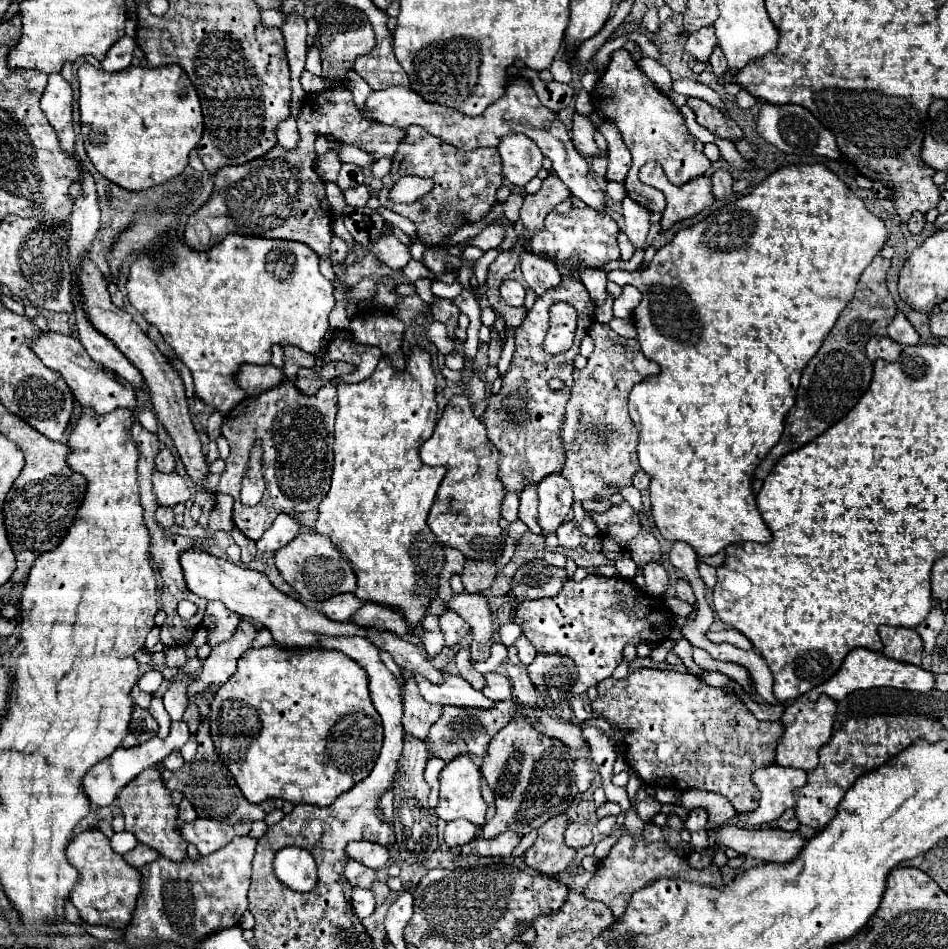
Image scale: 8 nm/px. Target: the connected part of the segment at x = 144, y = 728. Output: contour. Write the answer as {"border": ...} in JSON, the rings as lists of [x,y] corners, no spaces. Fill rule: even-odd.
{"border":[[[134,707],[132,719],[128,725],[128,733],[126,733],[126,739],[122,741],[122,747],[140,745],[140,743],[144,743],[156,735],[158,735],[158,723],[154,721],[154,717],[146,709]]]}

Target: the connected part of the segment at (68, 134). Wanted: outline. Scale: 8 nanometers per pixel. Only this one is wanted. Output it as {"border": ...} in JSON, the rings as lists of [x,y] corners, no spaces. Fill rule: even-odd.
{"border":[[[48,75],[48,85],[40,99],[40,109],[44,111],[50,125],[60,137],[60,145],[68,155],[74,155],[74,127],[72,127],[72,87],[60,75]]]}

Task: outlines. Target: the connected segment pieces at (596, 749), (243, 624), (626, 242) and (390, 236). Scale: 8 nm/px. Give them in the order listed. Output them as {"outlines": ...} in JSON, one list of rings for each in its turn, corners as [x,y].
{"outlines":[[[[580,725],[582,729],[582,735],[588,743],[588,749],[590,749],[590,759],[598,765],[598,773],[602,777],[602,785],[608,785],[612,783],[612,767],[614,767],[614,761],[616,761],[616,751],[614,751],[614,745],[612,741],[598,729],[598,727],[590,727],[590,725]]],[[[240,619],[234,635],[228,639],[228,641],[222,641],[220,645],[212,647],[212,653],[208,659],[204,659],[204,665],[202,665],[202,675],[198,681],[194,681],[190,687],[188,687],[188,693],[194,695],[202,689],[208,689],[208,687],[214,687],[214,685],[222,685],[226,683],[232,673],[236,671],[236,661],[238,657],[252,647],[252,639],[256,637],[256,627],[246,621],[246,619]]],[[[618,233],[618,247],[620,247],[620,251],[622,251],[622,257],[620,259],[630,259],[632,257],[632,253],[634,253],[634,247],[632,247],[632,243],[630,243],[630,239],[626,237],[626,233]]],[[[388,223],[384,225],[380,237],[368,245],[368,251],[372,251],[382,263],[386,263],[392,269],[402,269],[412,259],[408,247],[396,239]]]]}

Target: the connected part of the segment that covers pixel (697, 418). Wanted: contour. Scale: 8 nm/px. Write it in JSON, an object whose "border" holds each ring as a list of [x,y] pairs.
{"border":[[[822,163],[814,165],[786,165],[768,175],[760,185],[752,189],[752,193],[728,203],[712,211],[706,219],[692,227],[684,227],[676,231],[672,241],[660,247],[652,259],[652,263],[644,271],[626,273],[626,271],[608,271],[608,279],[618,285],[634,285],[642,291],[642,301],[634,311],[632,323],[638,331],[638,341],[642,353],[660,365],[658,375],[650,375],[630,391],[630,417],[638,429],[638,461],[640,467],[650,475],[650,501],[652,501],[652,517],[654,525],[660,529],[662,537],[668,541],[686,541],[694,547],[698,555],[714,555],[736,541],[756,541],[768,543],[772,539],[770,529],[762,521],[756,501],[752,495],[752,473],[760,459],[776,445],[784,431],[784,417],[794,405],[796,389],[800,383],[802,369],[820,349],[824,337],[834,327],[840,311],[852,299],[856,291],[856,283],[862,271],[872,263],[872,259],[880,253],[886,243],[886,227],[884,223],[866,209],[862,199],[858,199],[844,181],[836,173],[832,173]]]}

